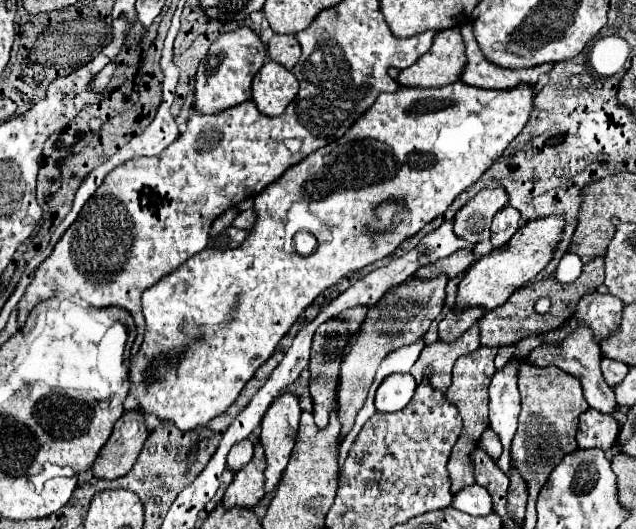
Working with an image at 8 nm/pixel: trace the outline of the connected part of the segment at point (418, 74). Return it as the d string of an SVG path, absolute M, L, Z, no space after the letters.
M457 27L439 31L431 49L409 69L391 69L389 75L405 87L434 88L455 83L465 67L465 45Z

